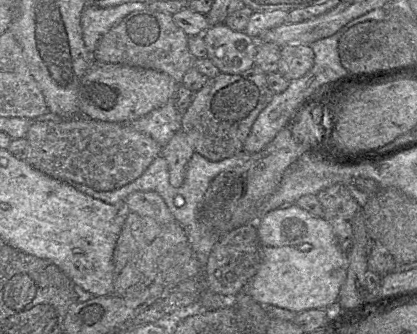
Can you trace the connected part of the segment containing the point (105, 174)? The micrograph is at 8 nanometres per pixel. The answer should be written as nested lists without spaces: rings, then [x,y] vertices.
[[[79,115],[61,121],[36,122],[25,137],[29,142],[27,162],[35,169],[58,180],[72,180],[96,191],[112,191],[132,183],[161,154],[162,147],[149,135],[137,131],[131,123],[93,120]]]

